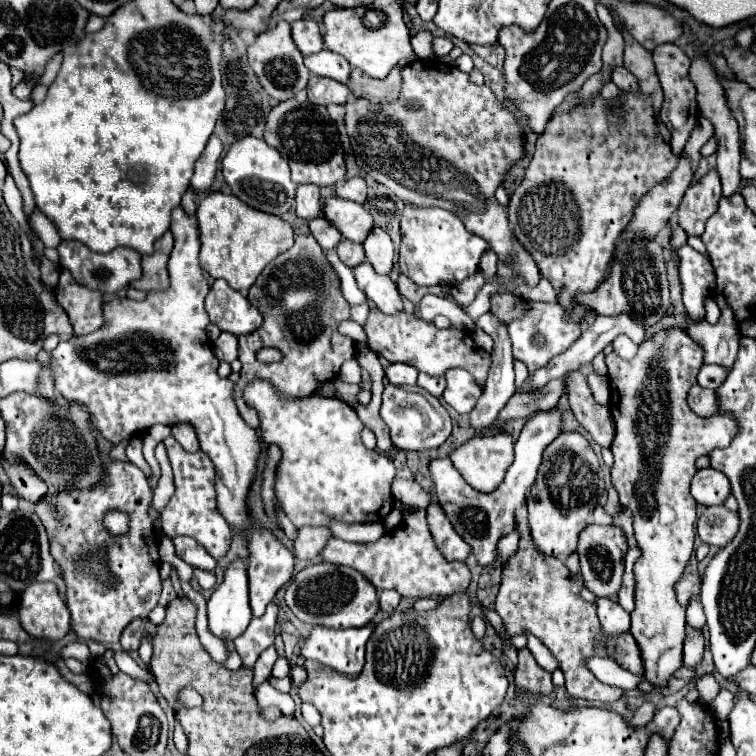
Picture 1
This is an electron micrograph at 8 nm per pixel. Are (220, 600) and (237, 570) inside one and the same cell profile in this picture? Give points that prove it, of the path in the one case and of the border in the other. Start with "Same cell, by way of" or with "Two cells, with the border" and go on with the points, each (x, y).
Same cell, by way of (230, 599)

